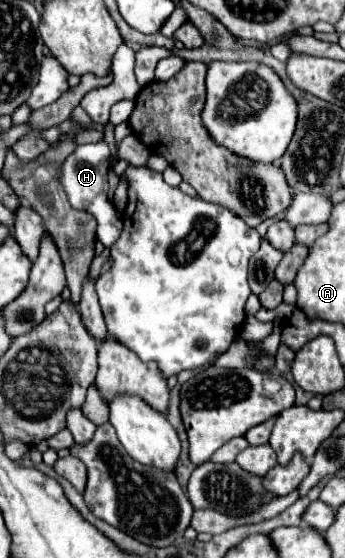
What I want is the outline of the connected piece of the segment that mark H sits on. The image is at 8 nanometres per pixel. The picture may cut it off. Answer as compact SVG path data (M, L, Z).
M105 142L99 144L83 144L79 146L63 164L63 176L65 176L65 190L67 198L73 208L81 208L91 212L97 218L99 226L99 240L105 248L109 248L121 232L121 216L113 208L109 200L109 184L107 184L107 170L109 170L109 146Z

